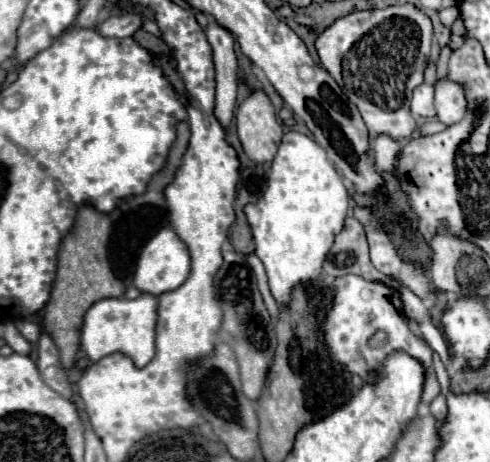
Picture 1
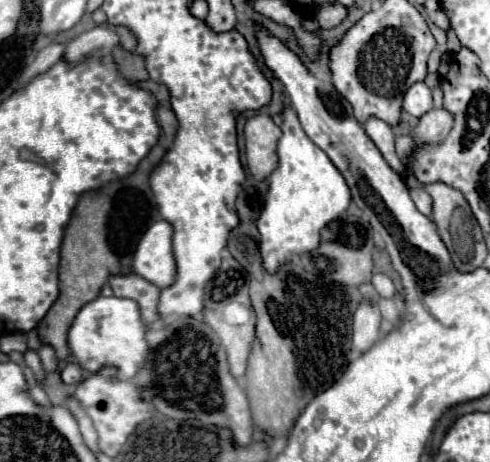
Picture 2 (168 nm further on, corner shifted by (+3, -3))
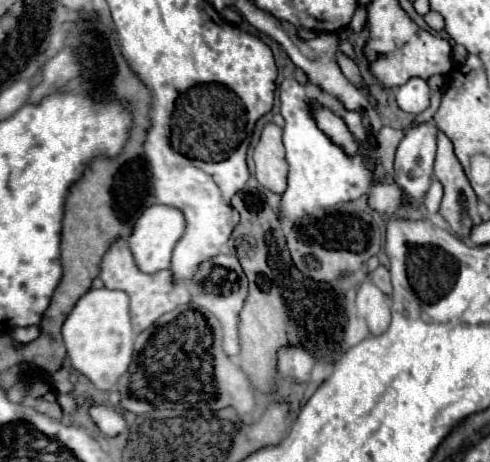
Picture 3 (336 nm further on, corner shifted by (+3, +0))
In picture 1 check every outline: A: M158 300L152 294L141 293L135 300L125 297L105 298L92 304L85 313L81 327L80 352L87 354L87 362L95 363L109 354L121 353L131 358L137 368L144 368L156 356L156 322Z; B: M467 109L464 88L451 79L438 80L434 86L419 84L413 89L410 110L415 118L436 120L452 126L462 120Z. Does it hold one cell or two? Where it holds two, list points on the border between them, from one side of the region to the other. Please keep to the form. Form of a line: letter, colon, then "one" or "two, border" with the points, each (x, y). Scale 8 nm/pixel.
A: one
B: two, border (434, 86), (433, 105), (435, 119)

